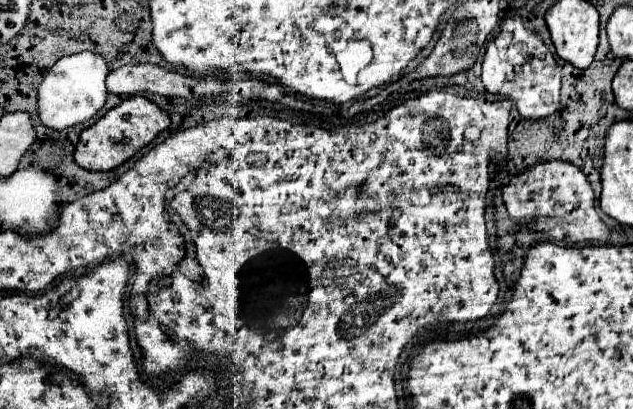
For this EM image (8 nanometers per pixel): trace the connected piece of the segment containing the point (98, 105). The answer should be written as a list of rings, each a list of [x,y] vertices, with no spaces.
[[[79,52],[71,56],[59,58],[53,68],[45,74],[37,94],[37,110],[39,110],[39,120],[43,126],[53,128],[53,130],[65,130],[77,124],[87,122],[93,118],[105,104],[105,76],[109,74],[109,66],[105,58],[99,54],[89,54],[89,52]]]

